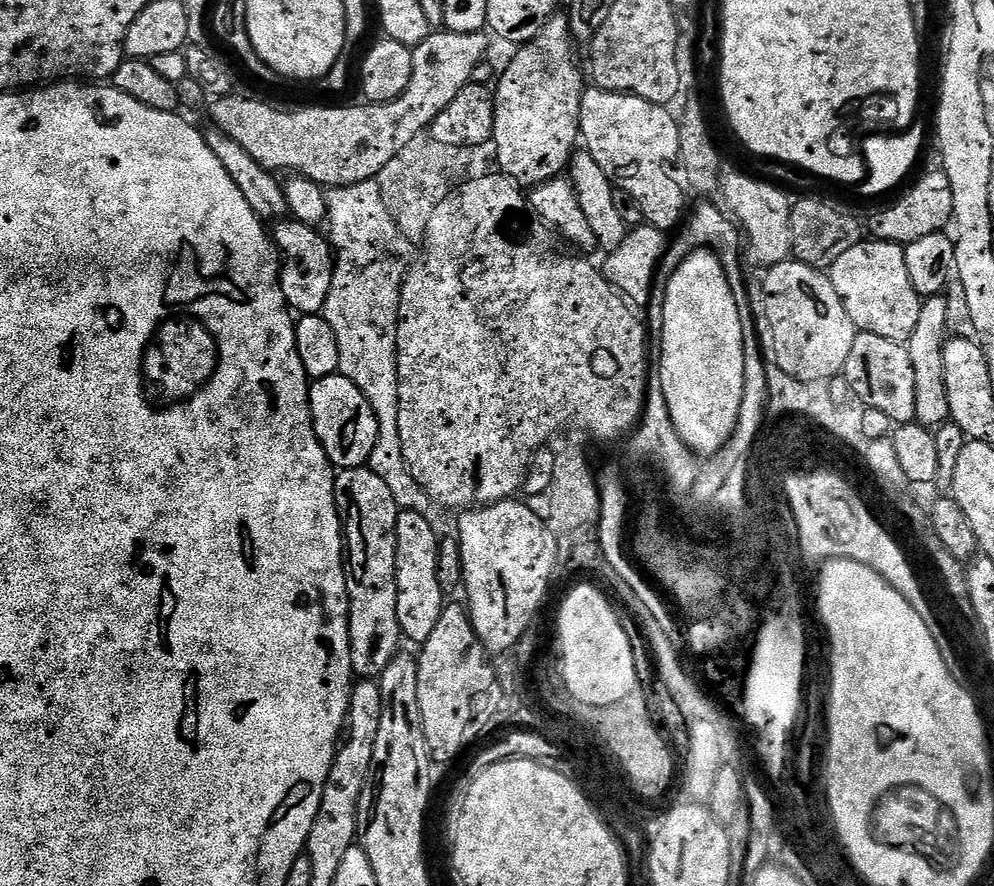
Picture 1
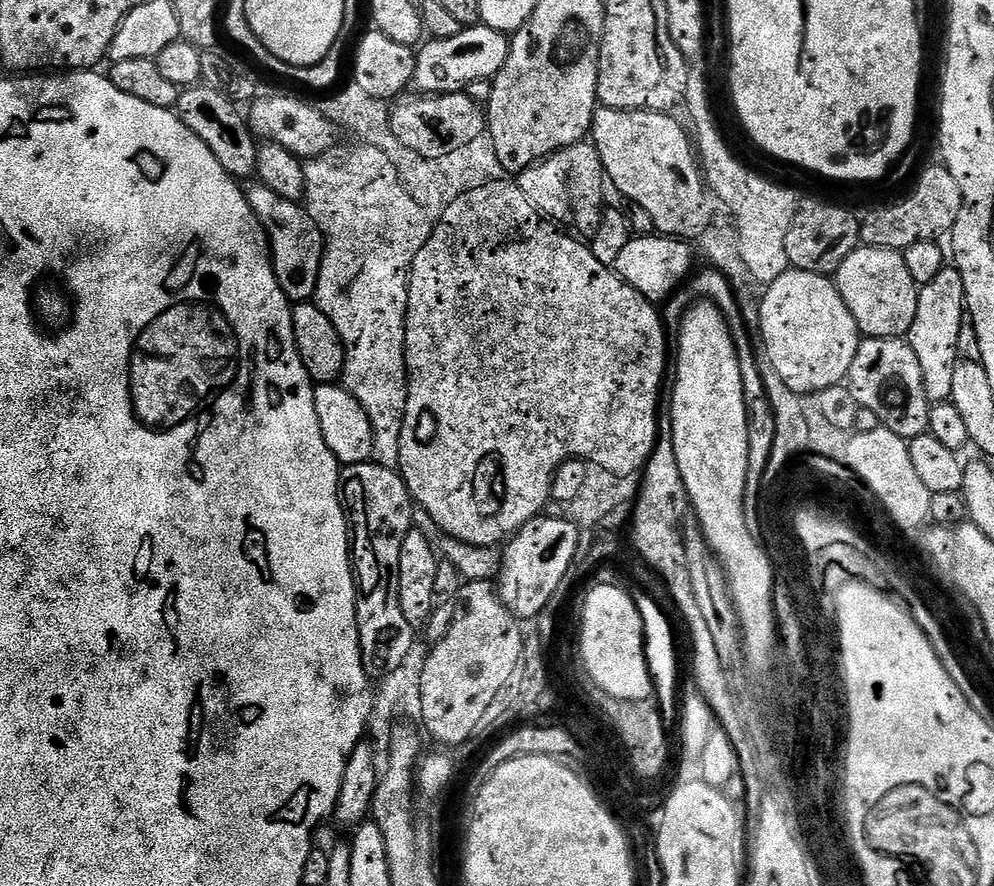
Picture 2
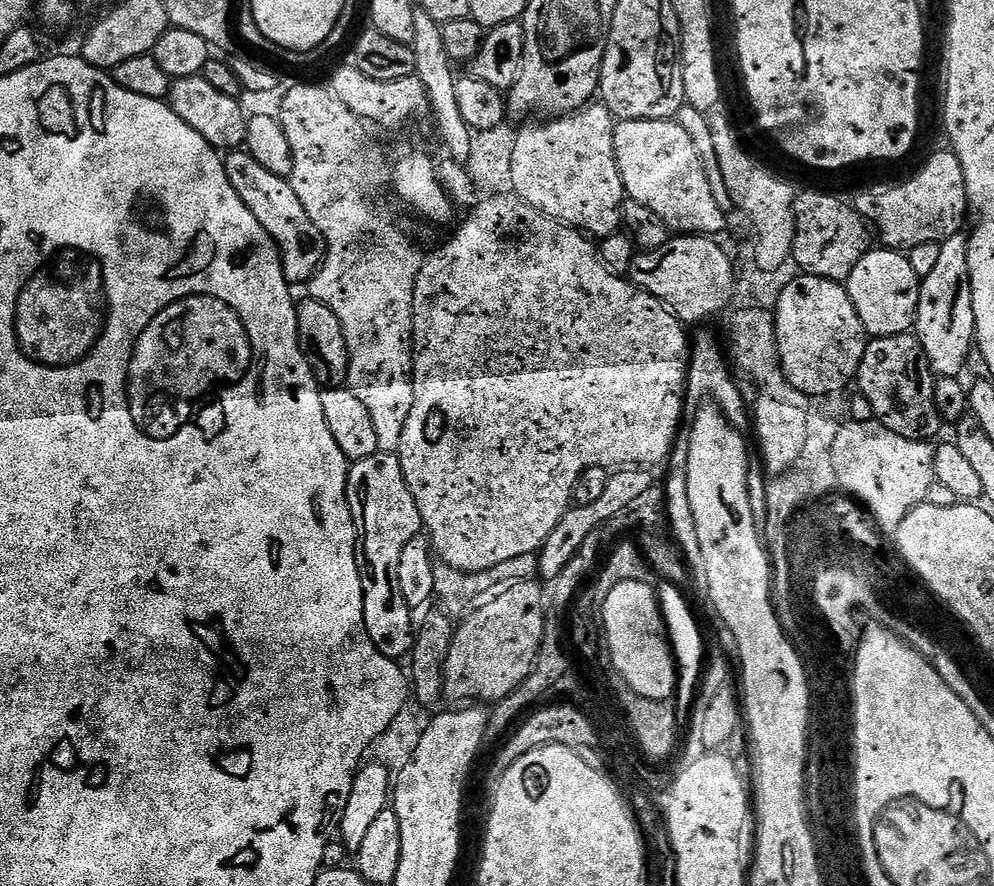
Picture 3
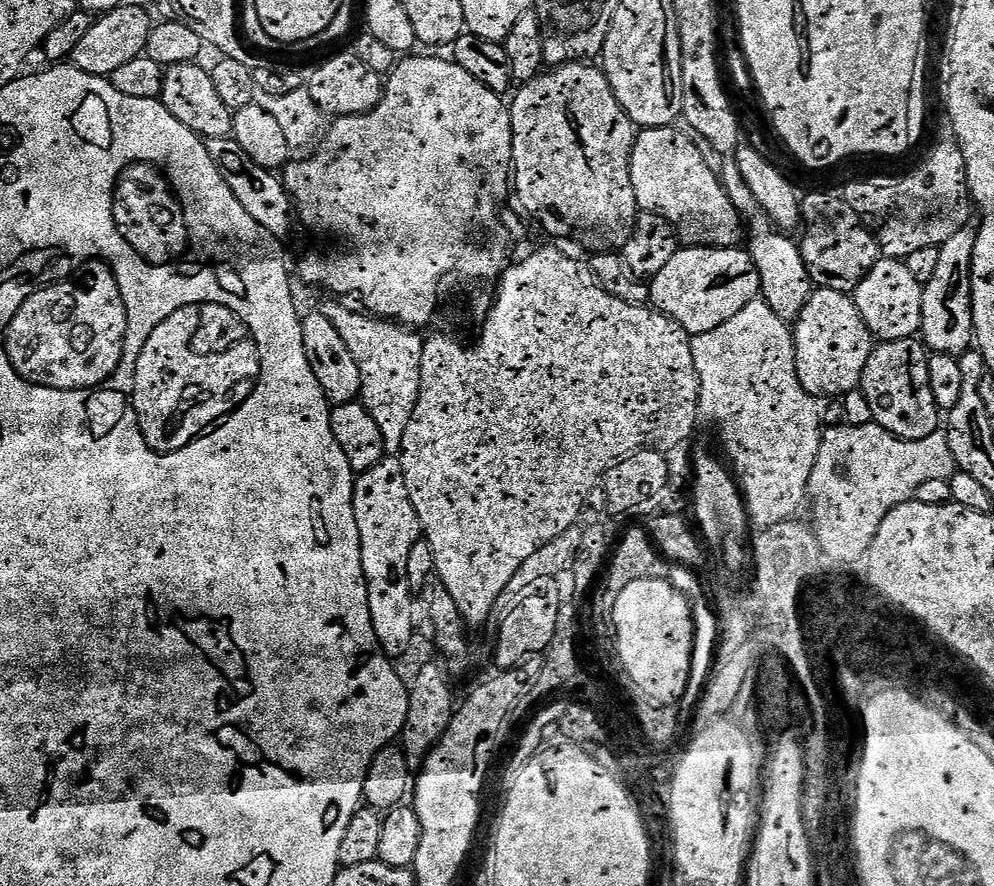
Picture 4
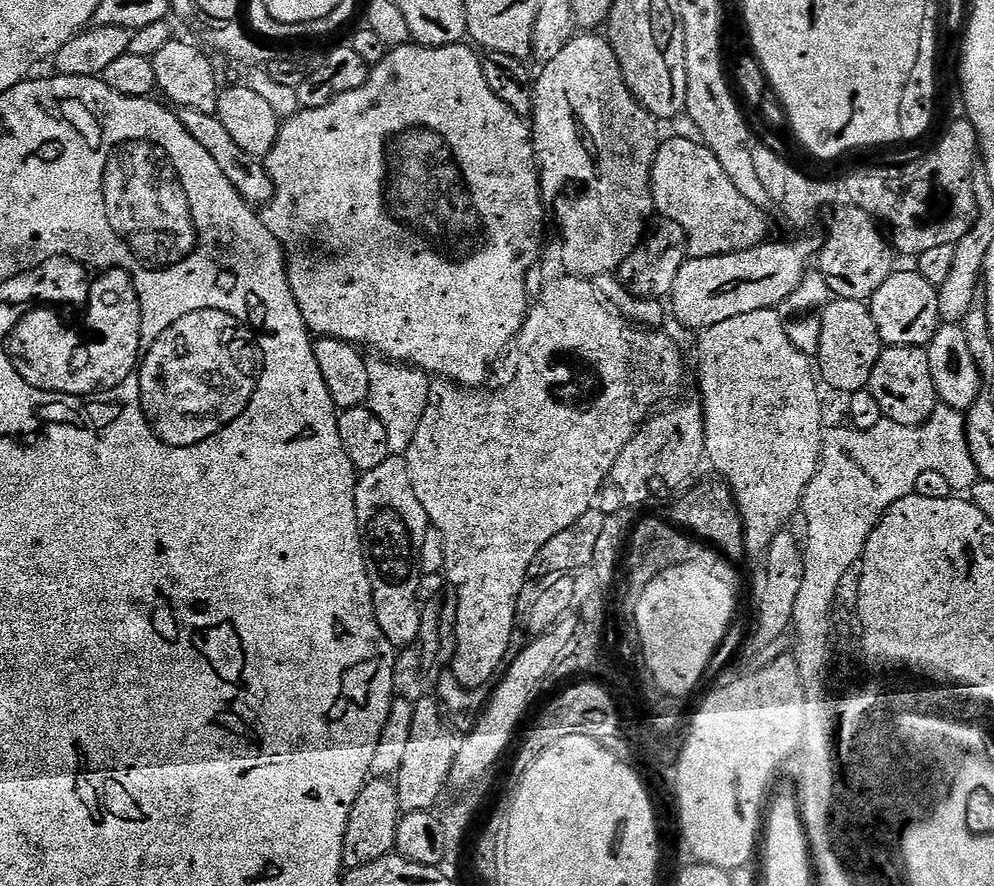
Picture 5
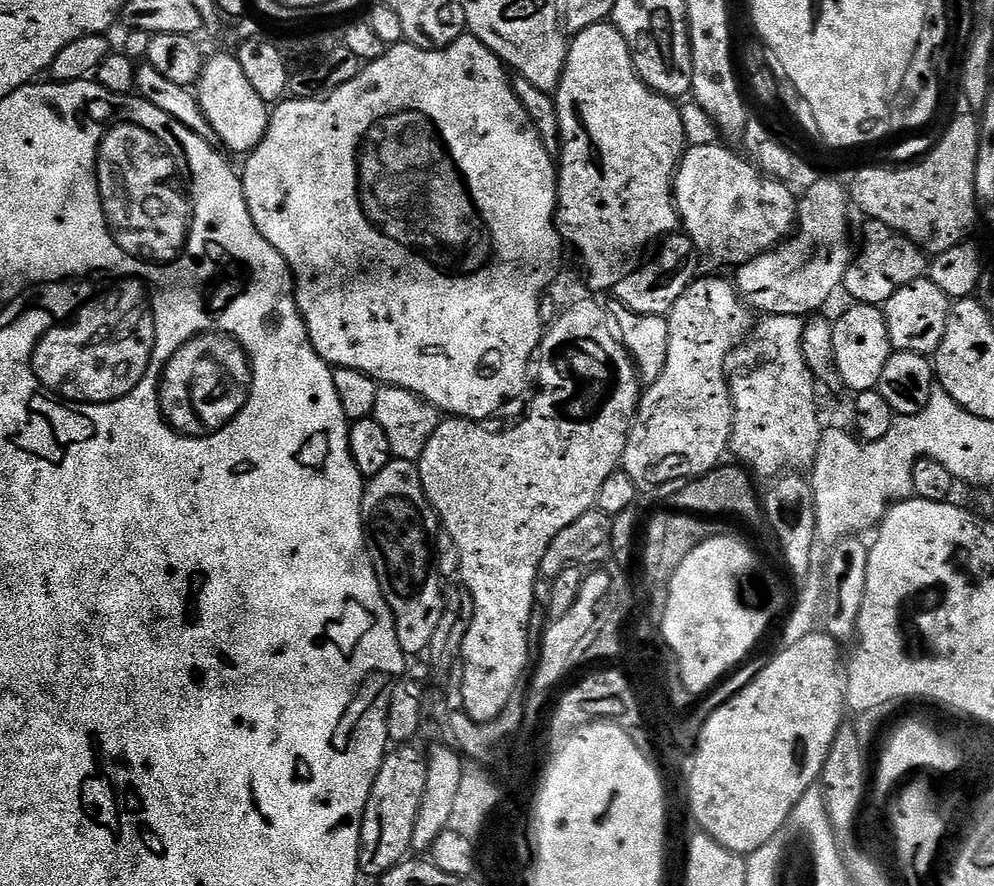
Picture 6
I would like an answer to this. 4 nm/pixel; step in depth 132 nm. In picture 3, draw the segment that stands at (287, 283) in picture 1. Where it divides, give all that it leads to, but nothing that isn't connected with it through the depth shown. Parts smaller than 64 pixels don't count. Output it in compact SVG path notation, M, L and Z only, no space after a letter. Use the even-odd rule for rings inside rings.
M232 150L222 160L222 175L228 179L230 186L242 198L242 202L254 214L263 228L270 234L272 241L280 250L280 261L284 277L289 286L307 285L312 277L320 271L320 265L326 255L326 245L320 238L320 231L310 222L310 214L302 210L298 194L294 194L291 183L278 174L258 166L246 150Z

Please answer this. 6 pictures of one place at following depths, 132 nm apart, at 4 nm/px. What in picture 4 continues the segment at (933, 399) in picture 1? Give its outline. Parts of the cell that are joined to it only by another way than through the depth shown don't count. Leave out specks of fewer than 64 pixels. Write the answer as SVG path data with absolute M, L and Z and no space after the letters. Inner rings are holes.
M971 227L963 228L950 242L940 248L938 270L934 278L924 285L922 302L922 326L919 335L933 353L945 352L948 356L959 357L974 344L972 326L972 263L976 253L977 233Z

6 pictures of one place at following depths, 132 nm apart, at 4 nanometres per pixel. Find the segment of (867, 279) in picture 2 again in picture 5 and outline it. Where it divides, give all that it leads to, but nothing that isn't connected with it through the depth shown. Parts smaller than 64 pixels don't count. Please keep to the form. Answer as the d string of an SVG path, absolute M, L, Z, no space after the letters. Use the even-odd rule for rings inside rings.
M915 270L893 271L892 276L886 278L886 282L882 282L882 287L873 294L870 307L874 322L878 326L880 343L884 346L926 346L942 323L937 285L926 282L926 278L922 278Z

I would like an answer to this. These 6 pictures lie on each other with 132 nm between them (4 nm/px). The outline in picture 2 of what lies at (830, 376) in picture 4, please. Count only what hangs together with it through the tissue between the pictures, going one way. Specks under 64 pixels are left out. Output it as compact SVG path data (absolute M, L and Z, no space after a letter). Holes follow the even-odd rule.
M797 268L782 273L778 278L774 278L772 284L765 287L761 300L758 336L764 339L762 352L766 357L767 367L769 364L784 379L783 387L789 393L797 394L817 394L828 387L834 387L835 384L844 384L862 339L854 314L850 314L835 283L828 276L819 276L817 272L803 272Z

